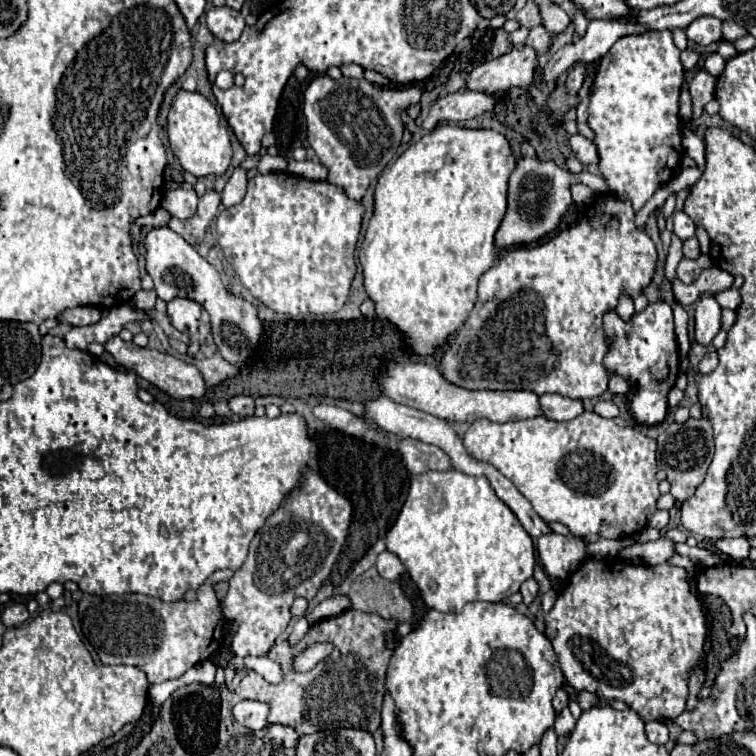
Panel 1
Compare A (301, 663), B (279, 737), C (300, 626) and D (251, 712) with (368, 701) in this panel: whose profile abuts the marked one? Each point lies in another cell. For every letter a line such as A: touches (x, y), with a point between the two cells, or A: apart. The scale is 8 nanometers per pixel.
A: touches (318, 662)
B: touches (286, 725)
C: touches (301, 639)
D: touches (261, 702)

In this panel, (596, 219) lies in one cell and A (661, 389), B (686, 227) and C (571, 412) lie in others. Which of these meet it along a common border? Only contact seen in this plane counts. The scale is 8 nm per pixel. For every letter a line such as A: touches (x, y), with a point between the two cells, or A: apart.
A: touches (609, 343)
B: apart
C: touches (562, 395)

